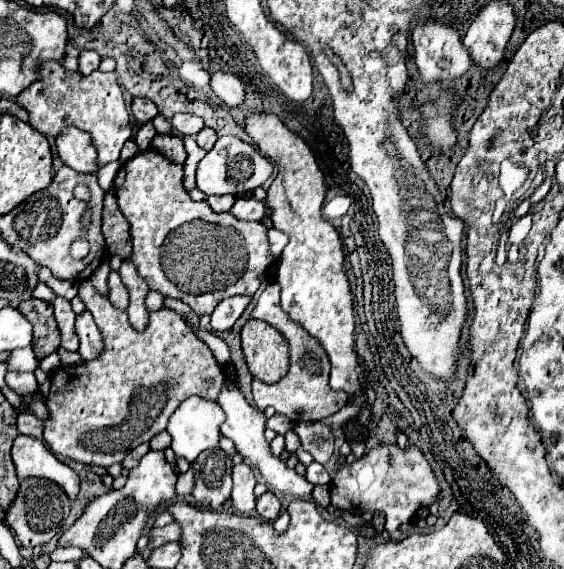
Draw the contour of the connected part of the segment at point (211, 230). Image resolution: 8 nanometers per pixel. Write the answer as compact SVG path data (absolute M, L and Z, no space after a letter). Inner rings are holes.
M140 151L120 167L114 181L114 193L122 215L130 223L130 237L134 245L130 259L152 291L190 305L196 315L210 315L222 299L234 295L254 295L262 285L264 271L272 263L266 235L268 229L258 221L240 223L230 213L214 213L208 203L192 201L182 187L182 165L168 161L158 151Z

